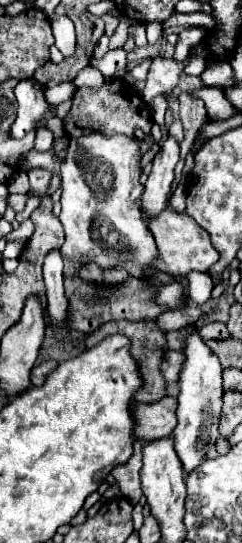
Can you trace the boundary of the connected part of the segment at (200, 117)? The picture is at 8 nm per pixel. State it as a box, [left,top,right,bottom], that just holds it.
[174,93,206,187]

